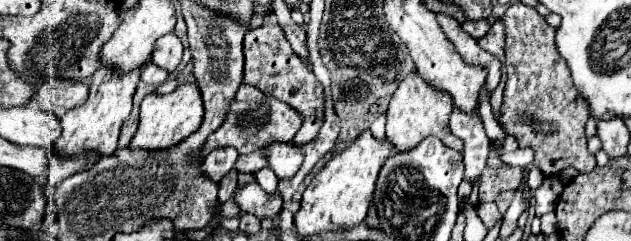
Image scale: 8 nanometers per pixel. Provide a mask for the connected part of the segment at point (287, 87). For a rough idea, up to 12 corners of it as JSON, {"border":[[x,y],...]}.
{"border":[[282,28],[244,36],[244,84],[300,110],[304,146],[324,122],[324,88]]}

